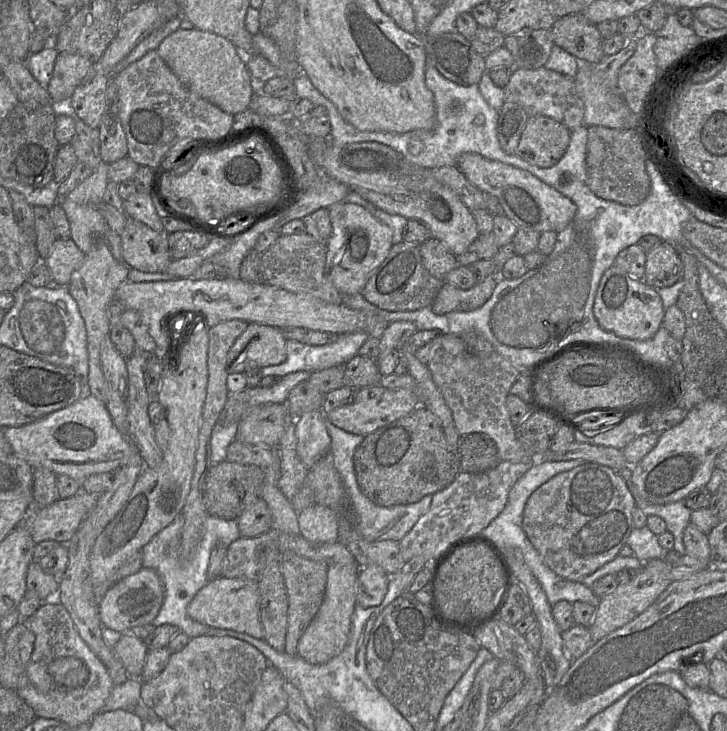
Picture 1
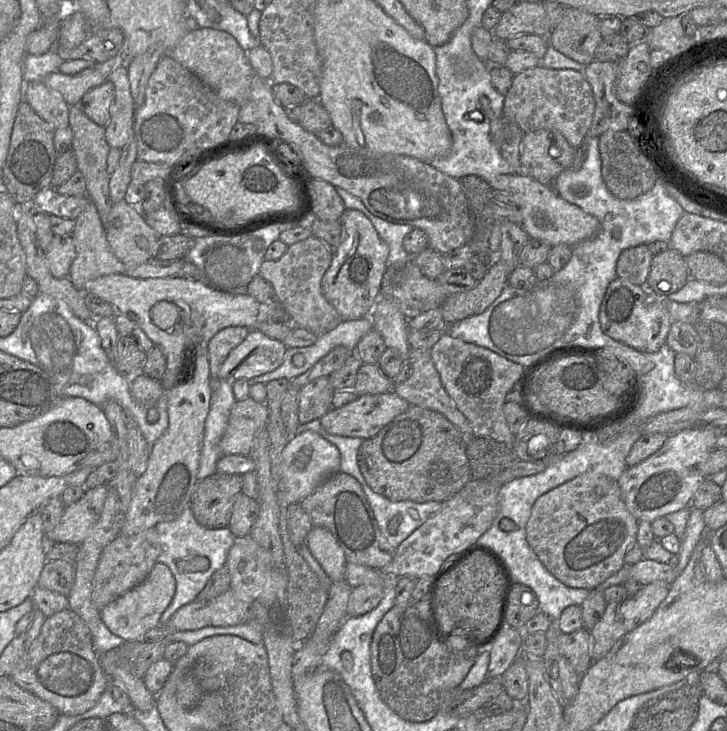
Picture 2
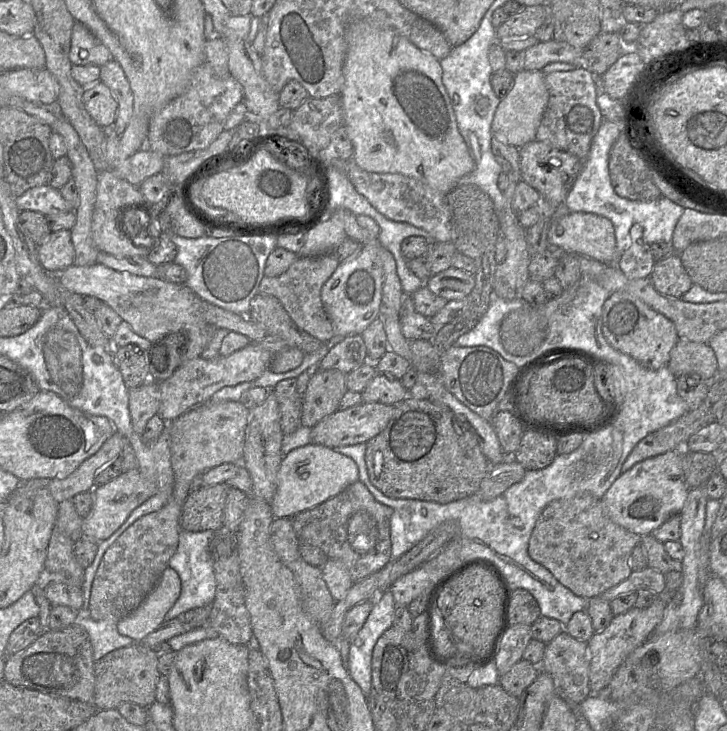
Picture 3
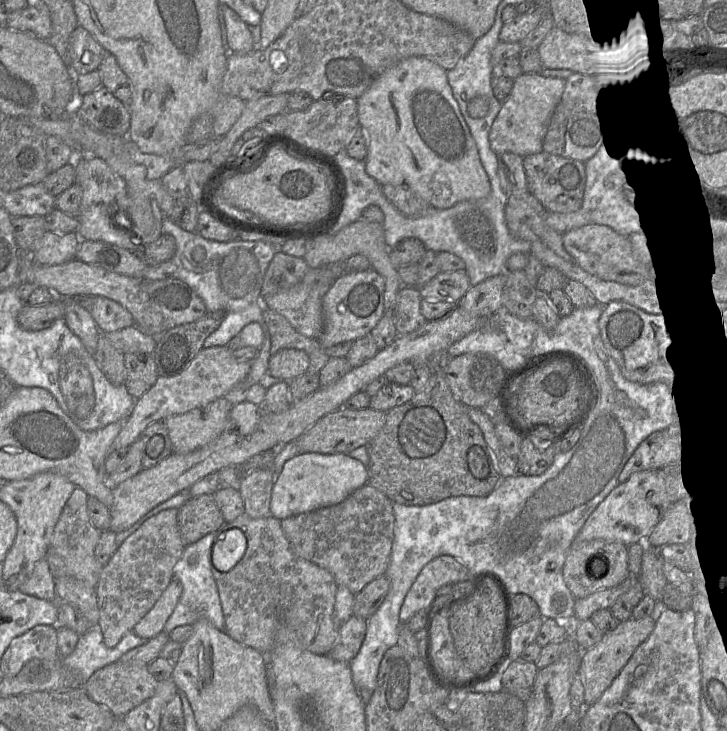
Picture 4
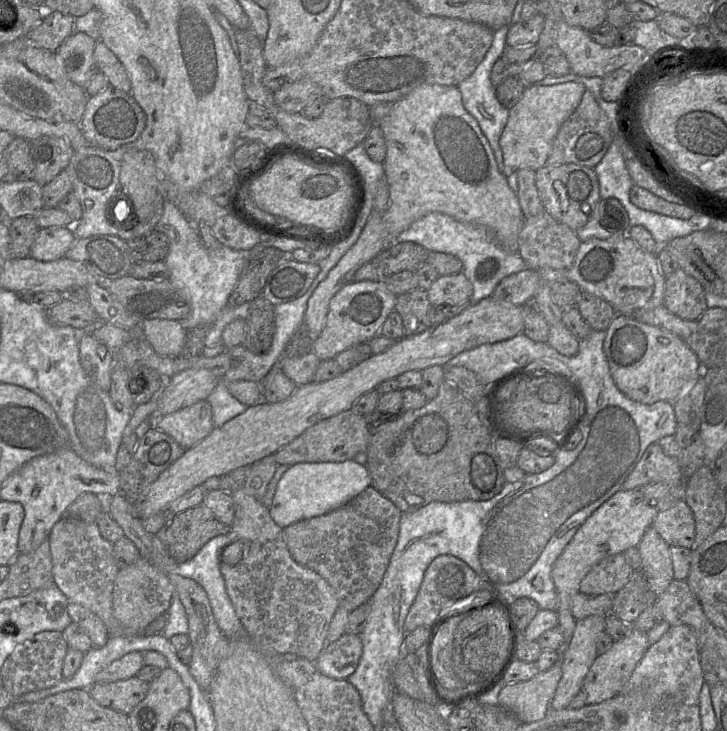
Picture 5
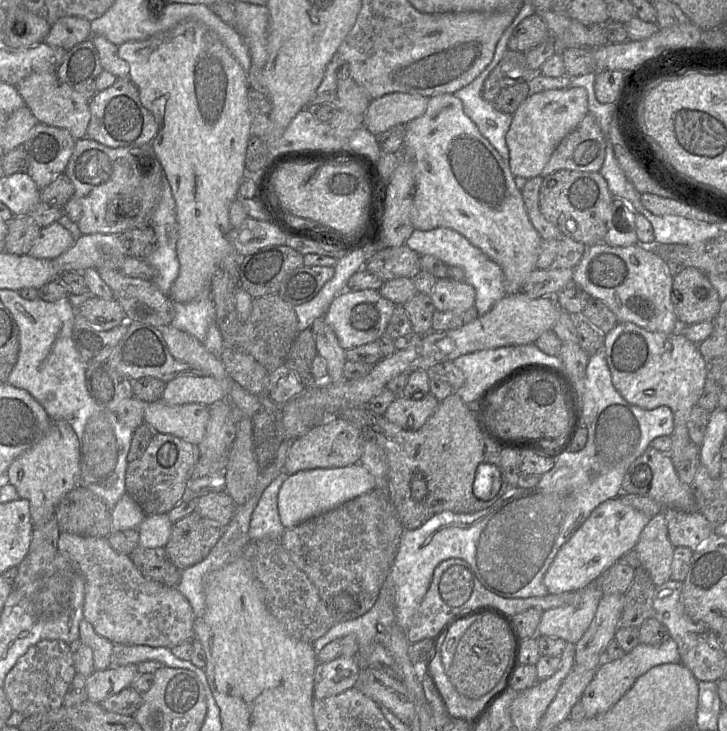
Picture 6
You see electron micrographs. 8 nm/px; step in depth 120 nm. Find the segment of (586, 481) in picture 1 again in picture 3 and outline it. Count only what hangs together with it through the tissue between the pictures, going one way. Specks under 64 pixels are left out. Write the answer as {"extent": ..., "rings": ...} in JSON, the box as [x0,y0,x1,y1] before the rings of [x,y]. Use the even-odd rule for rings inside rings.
{"extent":[528,493,641,600],"rings":[[[580,493],[570,499],[554,500],[543,509],[529,538],[528,555],[548,569],[563,586],[588,600],[599,596],[631,574],[630,556],[640,540],[641,536],[615,524],[607,516],[601,499],[589,493]]]}

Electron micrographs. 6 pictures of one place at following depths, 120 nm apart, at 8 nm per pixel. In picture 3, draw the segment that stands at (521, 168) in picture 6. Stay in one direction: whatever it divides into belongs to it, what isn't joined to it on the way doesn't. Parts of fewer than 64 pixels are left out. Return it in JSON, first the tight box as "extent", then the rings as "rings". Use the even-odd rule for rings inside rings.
{"extent":[492,70,549,148],"rings":[[[521,70],[514,75],[513,85],[500,101],[492,121],[492,136],[504,144],[520,148],[536,140],[536,131],[541,123],[549,99],[545,74],[541,70]]]}

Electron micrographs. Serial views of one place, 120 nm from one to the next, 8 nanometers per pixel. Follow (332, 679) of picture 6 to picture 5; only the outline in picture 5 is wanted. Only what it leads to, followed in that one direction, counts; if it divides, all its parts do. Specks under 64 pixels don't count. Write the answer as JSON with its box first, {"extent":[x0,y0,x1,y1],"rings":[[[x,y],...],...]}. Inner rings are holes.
{"extent":[313,632,362,680],"rings":[[[345,632],[334,642],[327,643],[313,663],[325,676],[347,680],[358,666],[362,647],[360,635]]]}

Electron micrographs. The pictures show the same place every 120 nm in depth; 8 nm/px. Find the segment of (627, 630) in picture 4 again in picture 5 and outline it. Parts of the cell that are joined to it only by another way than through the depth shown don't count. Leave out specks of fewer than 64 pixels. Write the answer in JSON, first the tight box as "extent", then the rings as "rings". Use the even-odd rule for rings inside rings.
{"extent":[582,628,648,704],"rings":[[[633,628],[627,637],[614,641],[608,651],[598,654],[582,684],[582,690],[586,694],[586,704],[601,703],[621,693],[648,647],[647,633]]]}

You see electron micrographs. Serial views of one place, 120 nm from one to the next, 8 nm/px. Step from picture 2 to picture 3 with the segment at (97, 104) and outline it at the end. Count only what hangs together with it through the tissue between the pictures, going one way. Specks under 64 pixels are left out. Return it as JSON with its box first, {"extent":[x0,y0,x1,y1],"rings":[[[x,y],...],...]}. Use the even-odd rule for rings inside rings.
{"extent":[83,82,118,128],"rings":[[[102,82],[86,87],[83,104],[91,118],[102,128],[111,128],[116,120],[118,102]]]}

